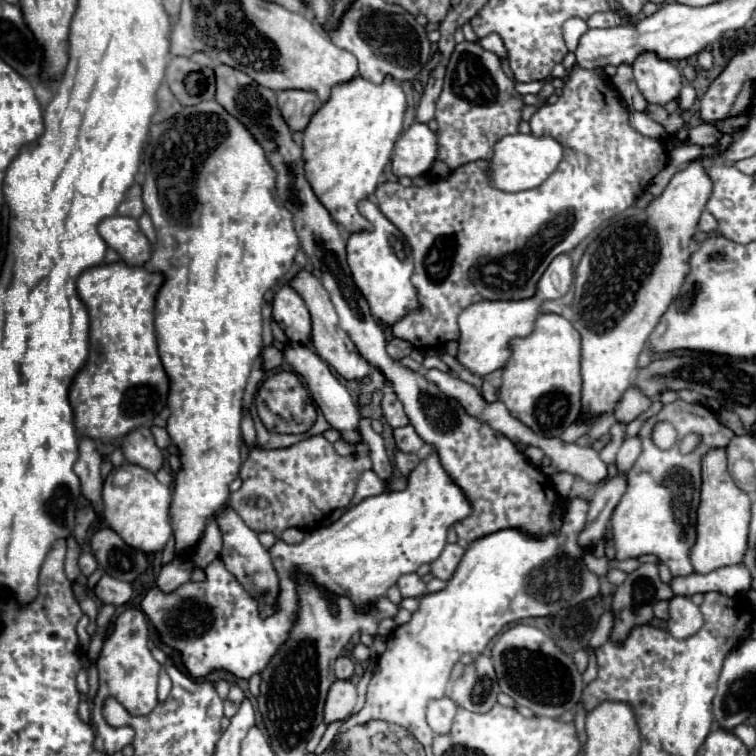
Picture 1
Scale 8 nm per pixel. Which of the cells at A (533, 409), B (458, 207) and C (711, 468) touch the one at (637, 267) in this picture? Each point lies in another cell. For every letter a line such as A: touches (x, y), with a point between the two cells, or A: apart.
A: touches (579, 363)
B: touches (608, 222)
C: apart

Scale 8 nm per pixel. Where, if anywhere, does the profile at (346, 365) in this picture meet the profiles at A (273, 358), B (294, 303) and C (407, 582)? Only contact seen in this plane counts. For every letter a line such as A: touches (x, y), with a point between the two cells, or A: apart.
A: apart
B: touches (306, 307)
C: apart

